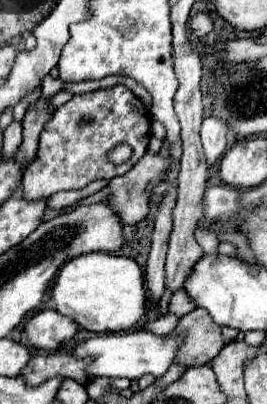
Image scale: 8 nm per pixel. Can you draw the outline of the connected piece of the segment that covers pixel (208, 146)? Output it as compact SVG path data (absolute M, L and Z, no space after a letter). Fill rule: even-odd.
M213 116L205 118L201 124L201 142L207 166L213 166L227 148L227 126Z

